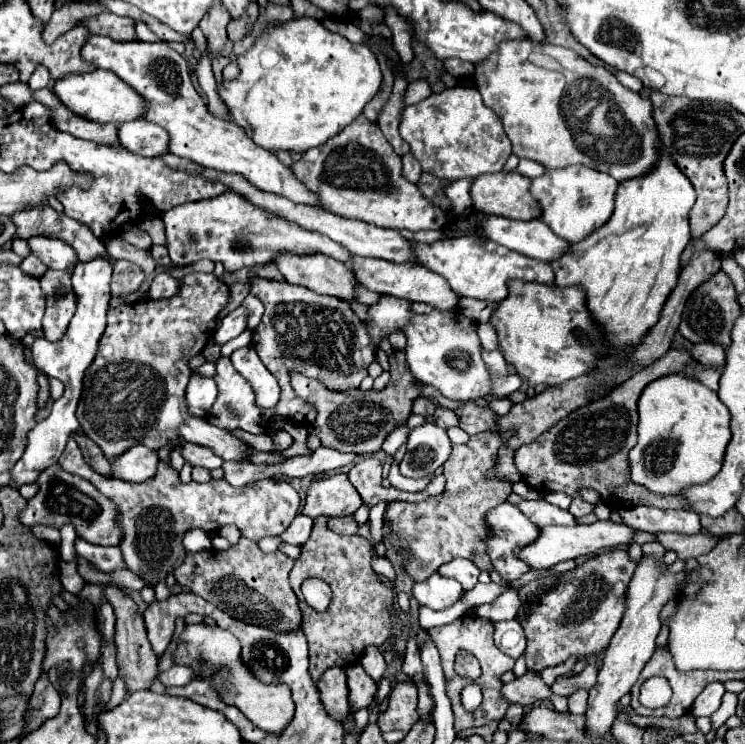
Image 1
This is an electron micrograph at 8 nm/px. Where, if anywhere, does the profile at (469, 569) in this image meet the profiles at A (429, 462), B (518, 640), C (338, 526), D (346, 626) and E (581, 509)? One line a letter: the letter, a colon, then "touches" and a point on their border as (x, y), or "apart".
A: apart
B: apart
C: apart
D: apart
E: apart

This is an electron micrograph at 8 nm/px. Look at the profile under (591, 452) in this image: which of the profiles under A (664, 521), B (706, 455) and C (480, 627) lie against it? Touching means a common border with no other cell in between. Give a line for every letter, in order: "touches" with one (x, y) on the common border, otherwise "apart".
A: touches (655, 507)
B: touches (636, 442)
C: apart

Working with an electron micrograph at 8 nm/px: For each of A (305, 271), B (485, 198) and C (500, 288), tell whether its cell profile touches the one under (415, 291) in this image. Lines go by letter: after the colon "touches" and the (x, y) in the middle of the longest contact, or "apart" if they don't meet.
A: touches (355, 275)
B: apart
C: touches (442, 277)

